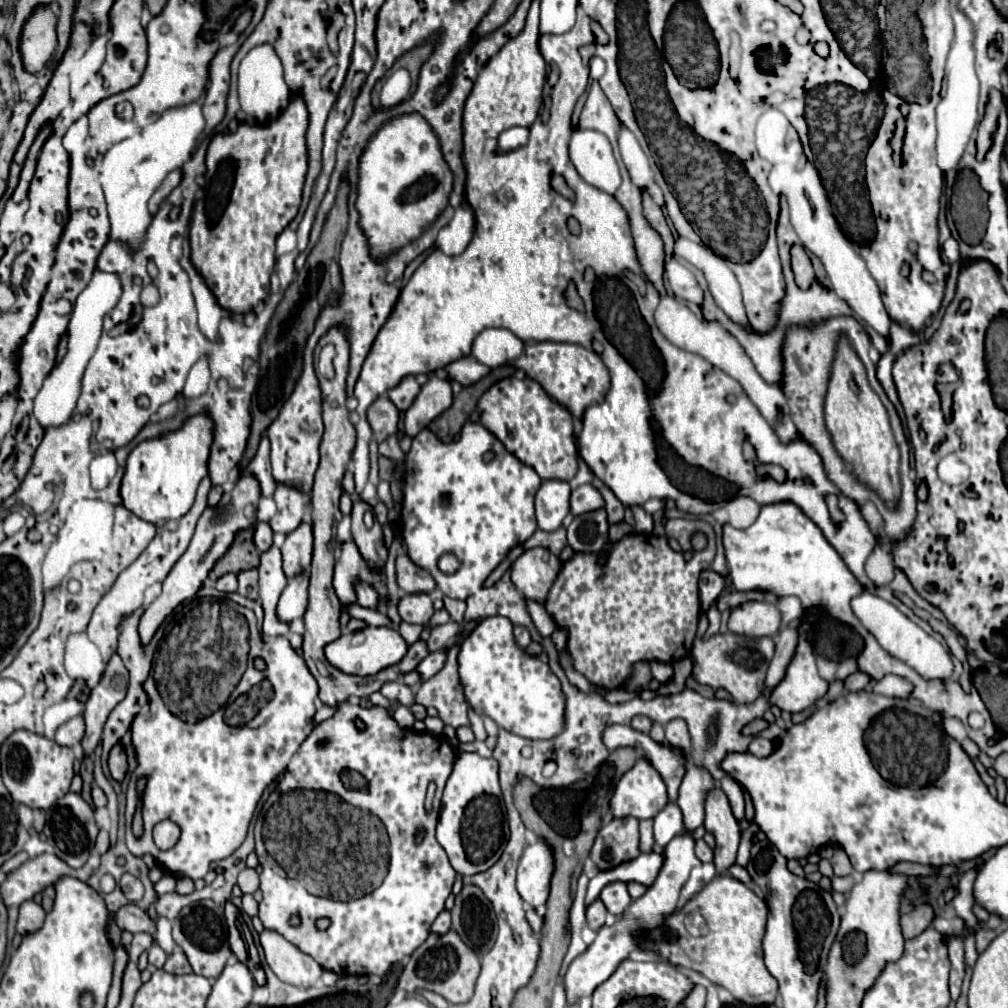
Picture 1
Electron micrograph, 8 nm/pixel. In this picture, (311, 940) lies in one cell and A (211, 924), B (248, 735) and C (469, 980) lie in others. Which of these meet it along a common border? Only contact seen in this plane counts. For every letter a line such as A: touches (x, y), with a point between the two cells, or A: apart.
A: apart
B: touches (296, 750)
C: touches (416, 948)

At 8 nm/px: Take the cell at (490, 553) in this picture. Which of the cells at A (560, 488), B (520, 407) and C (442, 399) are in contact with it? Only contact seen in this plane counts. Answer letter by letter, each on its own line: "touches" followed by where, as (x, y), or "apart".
A: touches (534, 504)
B: touches (511, 452)
C: touches (419, 431)

